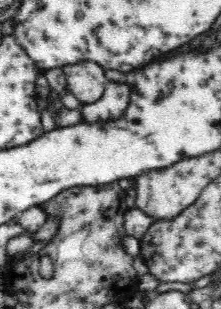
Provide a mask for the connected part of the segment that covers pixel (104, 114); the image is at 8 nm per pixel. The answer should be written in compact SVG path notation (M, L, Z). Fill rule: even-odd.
M107 83L101 99L79 107L80 122L95 125L95 123L109 123L123 119L131 101L131 91L129 84Z

